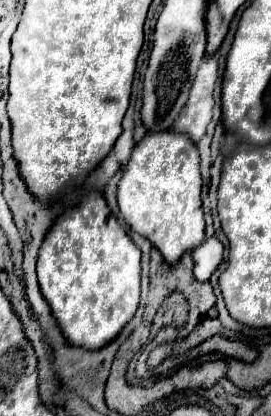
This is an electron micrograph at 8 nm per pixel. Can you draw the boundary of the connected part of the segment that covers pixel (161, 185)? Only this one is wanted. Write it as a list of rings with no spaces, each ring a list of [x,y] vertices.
[[[174,129],[166,131],[152,131],[142,137],[132,149],[132,155],[126,163],[126,171],[118,183],[118,205],[126,223],[140,235],[148,237],[168,259],[168,263],[176,263],[180,255],[200,239],[204,239],[204,215],[202,215],[202,199],[200,199],[202,179],[200,179],[200,155],[198,147],[192,143],[188,135],[178,135]]]

